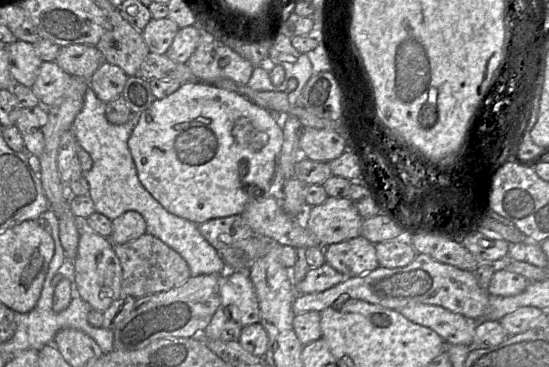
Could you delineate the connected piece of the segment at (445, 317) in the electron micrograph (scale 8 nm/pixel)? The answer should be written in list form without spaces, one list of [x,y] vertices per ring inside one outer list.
[[[415,303],[399,310],[410,321],[429,327],[436,331],[445,341],[446,345],[463,344],[473,347],[474,328],[477,321],[472,321],[459,313],[454,313],[442,306]]]

